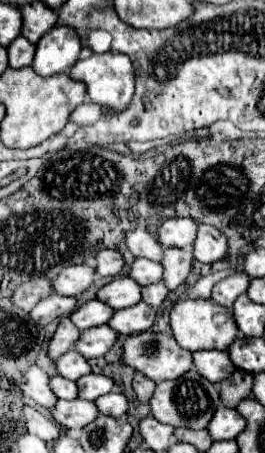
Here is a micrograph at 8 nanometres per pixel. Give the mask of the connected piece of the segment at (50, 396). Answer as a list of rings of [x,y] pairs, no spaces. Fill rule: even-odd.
[[[32,365],[28,371],[23,374],[20,382],[20,389],[26,397],[30,397],[32,401],[52,409],[56,405],[56,397],[50,389],[50,377],[45,374],[46,371],[42,371],[38,365]]]

